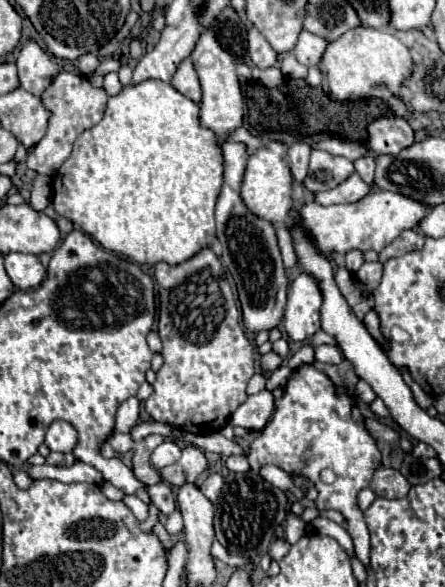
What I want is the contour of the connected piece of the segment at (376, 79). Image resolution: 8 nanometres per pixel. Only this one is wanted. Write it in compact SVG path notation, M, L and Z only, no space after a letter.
M360 25L346 31L336 41L328 43L318 63L318 69L323 75L321 87L326 95L328 93L328 96L336 101L346 101L362 97L392 97L398 87L410 77L412 65L414 63L408 47L390 31Z

